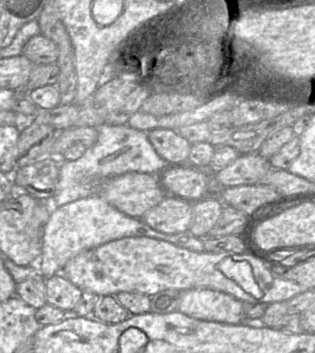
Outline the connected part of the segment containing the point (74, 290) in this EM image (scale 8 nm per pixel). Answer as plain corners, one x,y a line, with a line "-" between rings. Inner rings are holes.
61,273
46,279
45,283
47,304
55,306
67,314
72,314
83,291

